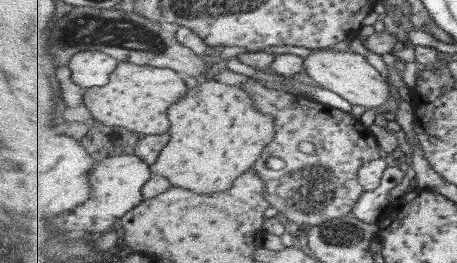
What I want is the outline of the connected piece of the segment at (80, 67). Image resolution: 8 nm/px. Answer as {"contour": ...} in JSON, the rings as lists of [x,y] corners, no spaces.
{"contour":[[[100,50],[81,51],[72,56],[67,68],[72,71],[72,81],[77,89],[105,86],[119,65],[118,60]]]}

